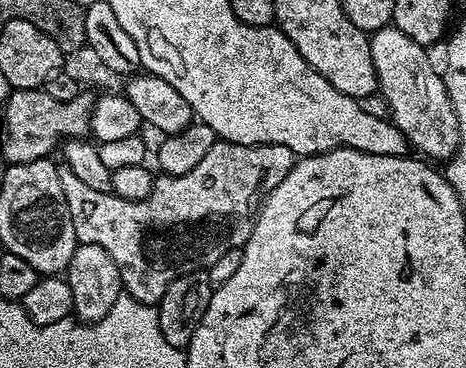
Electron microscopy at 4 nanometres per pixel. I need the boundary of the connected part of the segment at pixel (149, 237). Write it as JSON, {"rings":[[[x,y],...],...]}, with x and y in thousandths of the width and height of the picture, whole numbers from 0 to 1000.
{"rings":[[[464,380],[459,399],[448,410],[448,421],[440,421],[440,432],[431,432],[431,443],[423,443],[423,454],[414,454],[414,465],[403,465],[397,476],[335,478],[320,530],[311,530],[311,541],[300,546],[270,546],[247,533],[240,522],[200,519],[200,508],[174,497],[174,486],[165,486],[165,476],[157,476],[157,465],[148,465],[139,454],[127,459],[127,484],[131,486],[131,519],[139,519],[139,552],[148,563],[148,595],[157,595],[163,658],[172,666],[225,671],[225,682],[234,682],[242,715],[251,715],[251,736],[260,736],[270,804],[294,813],[313,829],[339,832],[343,813],[354,802],[354,780],[363,780],[363,769],[371,769],[371,758],[395,753],[401,742],[451,734],[453,720],[466,715],[466,704],[474,704],[474,693],[483,693],[483,682],[521,674],[521,663],[530,658],[543,628],[547,595],[556,584],[560,549],[569,530],[588,519],[594,497],[603,497],[603,486],[612,486],[612,476],[620,476],[620,465],[633,451],[635,435],[637,418],[620,410],[620,399],[603,399],[601,394],[511,394],[498,383]]]}

